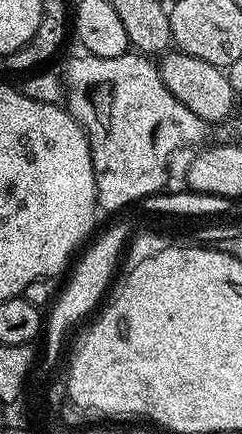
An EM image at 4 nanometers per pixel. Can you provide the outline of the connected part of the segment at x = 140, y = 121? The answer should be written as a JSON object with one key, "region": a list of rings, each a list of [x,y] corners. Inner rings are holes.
{"region":[[[88,53],[80,54],[66,65],[65,75],[63,71],[63,99],[67,110],[80,121],[81,128],[89,137],[89,147],[93,151],[98,208],[102,212],[121,211],[128,203],[137,205],[149,195],[158,194],[157,175],[164,173],[169,155],[184,147],[196,148],[204,144],[207,124],[204,119],[191,113],[191,109],[187,109],[183,101],[175,98],[167,85],[163,85],[158,64],[152,58],[140,53],[126,53],[106,59]]]}

